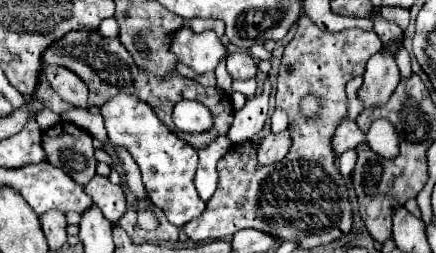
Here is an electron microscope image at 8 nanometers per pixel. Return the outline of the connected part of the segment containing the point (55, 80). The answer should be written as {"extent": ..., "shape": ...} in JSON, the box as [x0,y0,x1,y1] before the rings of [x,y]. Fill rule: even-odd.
{"extent":[43,64,87,108],"shape":[[[53,64],[53,66],[45,66],[43,74],[49,80],[49,84],[53,86],[53,90],[65,102],[77,108],[87,108],[87,86],[83,84],[83,80],[79,80],[79,76],[75,76],[75,72]]]}

